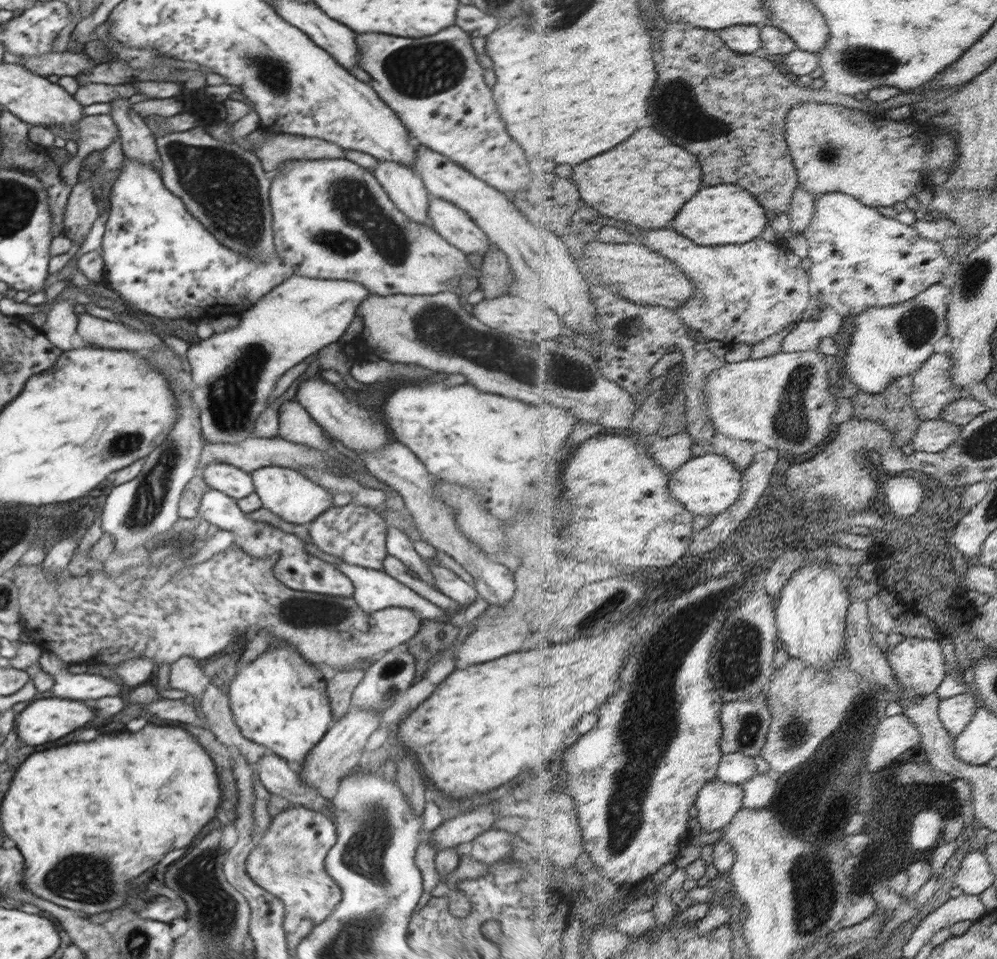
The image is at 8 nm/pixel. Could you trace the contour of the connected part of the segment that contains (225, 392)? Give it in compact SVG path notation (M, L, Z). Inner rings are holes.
M294 274L284 280L282 284L275 286L267 295L264 295L258 302L255 302L248 310L242 312L238 326L234 326L225 332L214 333L205 340L198 339L196 342L189 344L186 360L188 360L190 364L192 380L196 380L196 388L192 390L192 400L194 400L194 404L196 404L198 410L200 410L201 434L204 439L206 439L205 443L214 445L236 444L253 437L256 419L262 412L266 412L266 408L270 406L271 402L268 400L270 400L270 396L272 396L272 392L274 392L275 384L282 374L292 367L295 367L299 362L308 358L308 356L312 356L312 354L318 352L321 348L332 344L334 341L341 340L342 334L344 334L350 322L354 320L359 304L369 295L369 290L355 280L324 280L323 278L312 278Z

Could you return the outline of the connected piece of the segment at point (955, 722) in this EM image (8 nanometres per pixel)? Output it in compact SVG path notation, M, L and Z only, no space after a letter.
M966 691L942 700L939 713L946 729L955 737L959 737L971 726L981 705L977 693Z

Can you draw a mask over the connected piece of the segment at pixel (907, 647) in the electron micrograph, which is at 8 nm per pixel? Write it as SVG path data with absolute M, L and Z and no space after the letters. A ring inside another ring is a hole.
M906 637L904 641L895 646L889 659L903 686L898 703L906 699L919 699L936 694L946 674L949 673L945 650L942 644L935 639Z

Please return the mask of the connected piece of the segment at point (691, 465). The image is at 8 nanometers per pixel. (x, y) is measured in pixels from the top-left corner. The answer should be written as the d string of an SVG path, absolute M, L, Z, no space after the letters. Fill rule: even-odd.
M707 452L704 456L695 457L688 464L684 464L680 470L671 477L671 489L675 498L684 502L688 511L697 516L720 515L739 503L740 496L744 494L744 473L736 467L732 458Z

